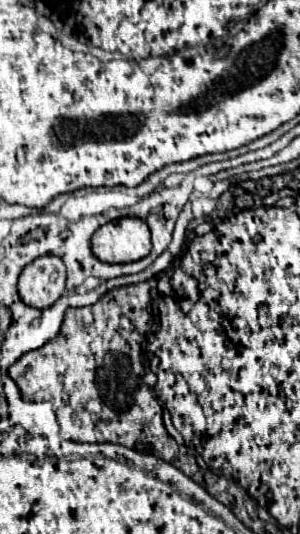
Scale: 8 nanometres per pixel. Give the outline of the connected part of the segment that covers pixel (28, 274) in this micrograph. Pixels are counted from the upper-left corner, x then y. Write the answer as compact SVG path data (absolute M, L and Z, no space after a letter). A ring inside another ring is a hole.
M44 254L24 266L18 280L18 292L26 304L50 308L64 294L64 284L64 262L54 254Z

